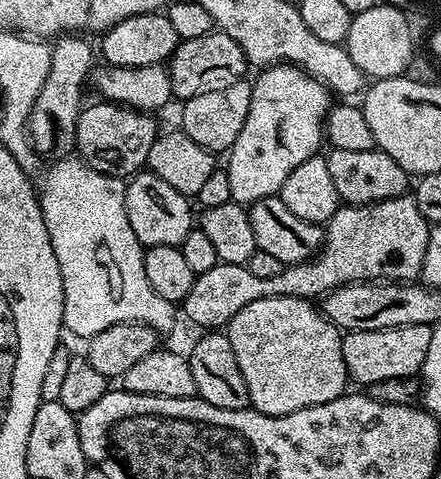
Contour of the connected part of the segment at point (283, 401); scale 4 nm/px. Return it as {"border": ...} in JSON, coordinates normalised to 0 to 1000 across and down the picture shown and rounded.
{"border":[[[608,618],[551,639],[551,647],[519,668],[515,699],[524,731],[533,731],[542,772],[551,772],[551,797],[560,797],[571,858],[649,868],[669,856],[723,848],[785,825],[782,802],[794,800],[794,789],[778,756],[776,687],[762,685],[735,649],[719,645],[717,651],[701,635],[707,633],[680,618]]]}

